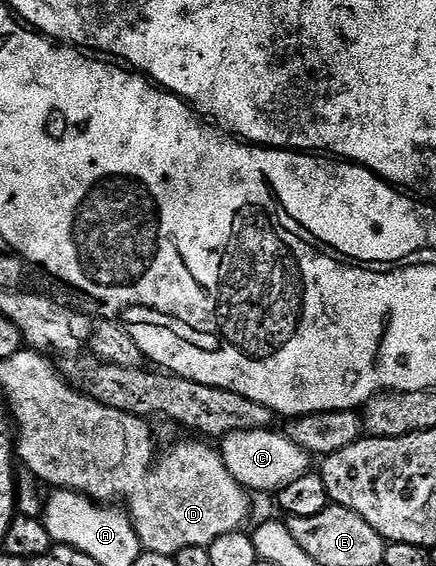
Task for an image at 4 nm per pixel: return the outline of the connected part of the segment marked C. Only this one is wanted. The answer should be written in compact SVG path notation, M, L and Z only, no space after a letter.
M276 429L252 430L251 432L231 432L220 439L219 453L223 464L227 464L227 472L235 476L239 485L246 491L270 490L276 492L282 486L291 484L291 480L299 480L299 476L310 473L311 456L303 448L299 448L284 433L276 434Z

